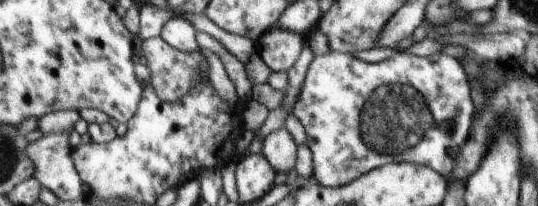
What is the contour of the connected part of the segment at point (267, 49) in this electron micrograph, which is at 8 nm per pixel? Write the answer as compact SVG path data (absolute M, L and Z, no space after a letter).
M277 26L256 41L256 52L272 71L289 72L307 44L306 36Z

